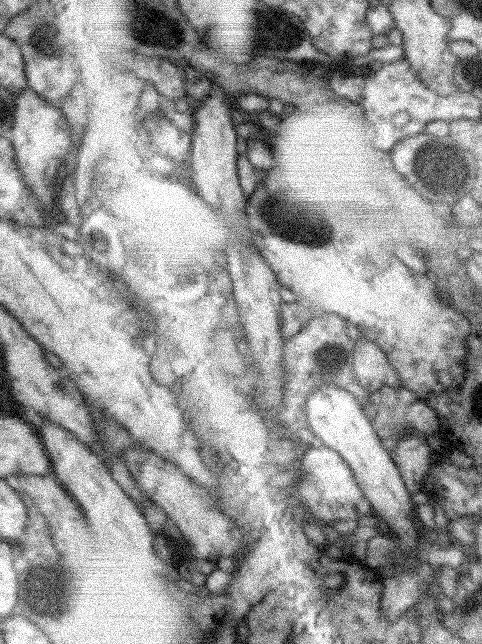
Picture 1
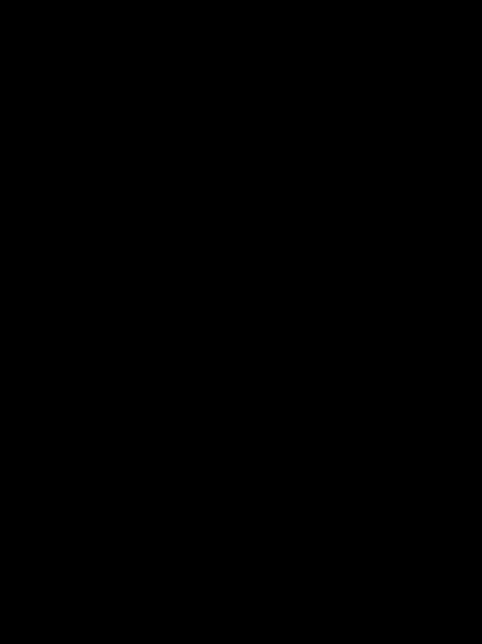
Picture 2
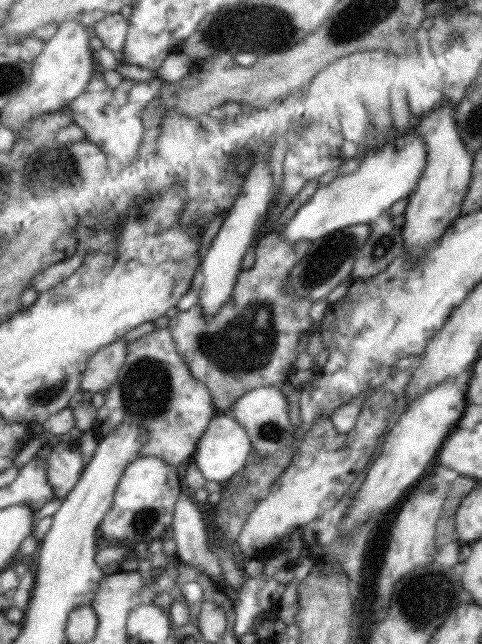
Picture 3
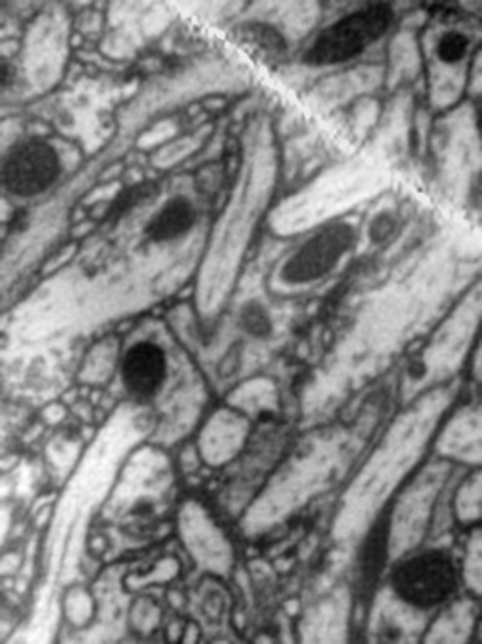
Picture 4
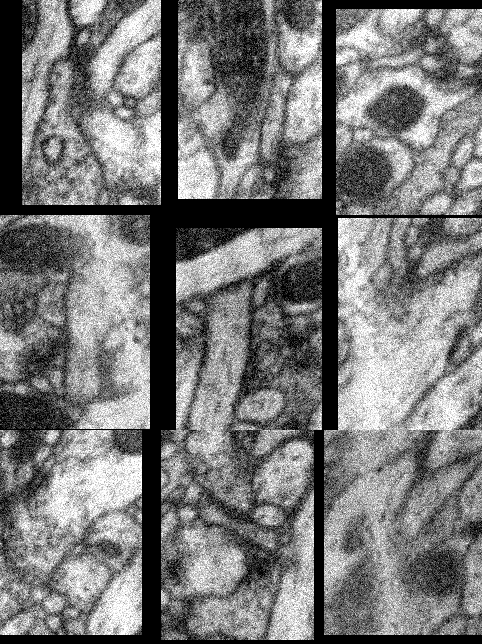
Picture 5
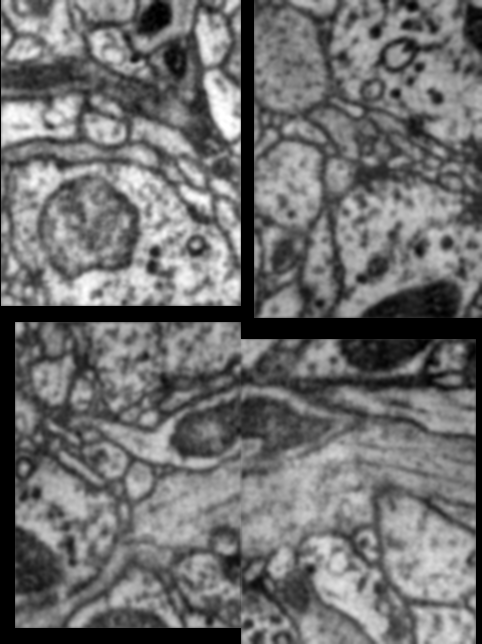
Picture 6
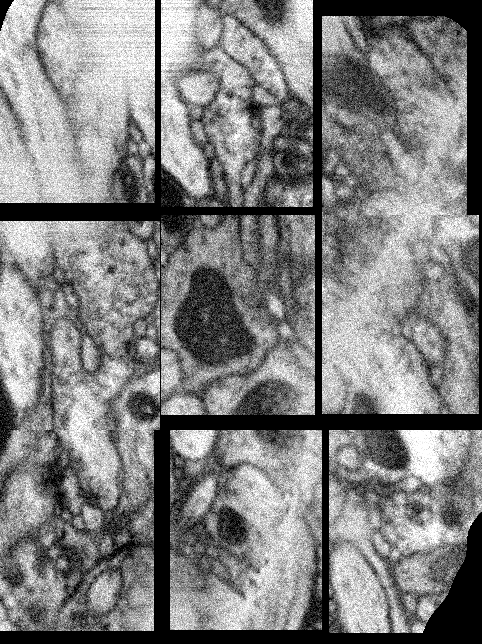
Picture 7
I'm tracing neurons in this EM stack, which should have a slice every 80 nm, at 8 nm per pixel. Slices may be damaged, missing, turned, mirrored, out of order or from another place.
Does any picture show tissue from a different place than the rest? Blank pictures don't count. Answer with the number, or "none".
6

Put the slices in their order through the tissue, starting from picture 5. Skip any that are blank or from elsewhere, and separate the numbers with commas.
5, 1, 4, 3, 7

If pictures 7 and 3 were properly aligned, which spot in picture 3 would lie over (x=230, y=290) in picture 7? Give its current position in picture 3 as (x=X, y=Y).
(x=241, y=303)

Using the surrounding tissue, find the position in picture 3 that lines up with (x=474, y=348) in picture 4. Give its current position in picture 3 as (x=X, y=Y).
(x=472, y=360)

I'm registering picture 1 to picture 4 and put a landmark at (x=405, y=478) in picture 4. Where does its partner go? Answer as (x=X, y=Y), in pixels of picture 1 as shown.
(x=70, y=495)

